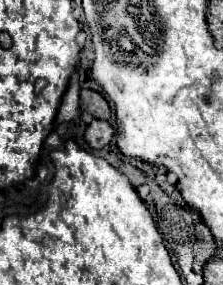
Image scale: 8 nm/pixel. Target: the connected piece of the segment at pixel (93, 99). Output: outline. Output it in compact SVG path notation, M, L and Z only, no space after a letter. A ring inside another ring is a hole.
M81 90L81 110L89 112L101 120L109 120L109 116L111 116L107 100L95 90Z

